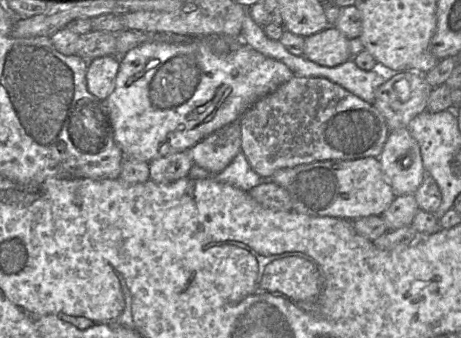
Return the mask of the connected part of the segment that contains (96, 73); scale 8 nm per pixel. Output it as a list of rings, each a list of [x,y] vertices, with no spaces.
[[[108,55],[88,61],[86,84],[88,91],[100,100],[106,100],[113,90],[120,58]]]

